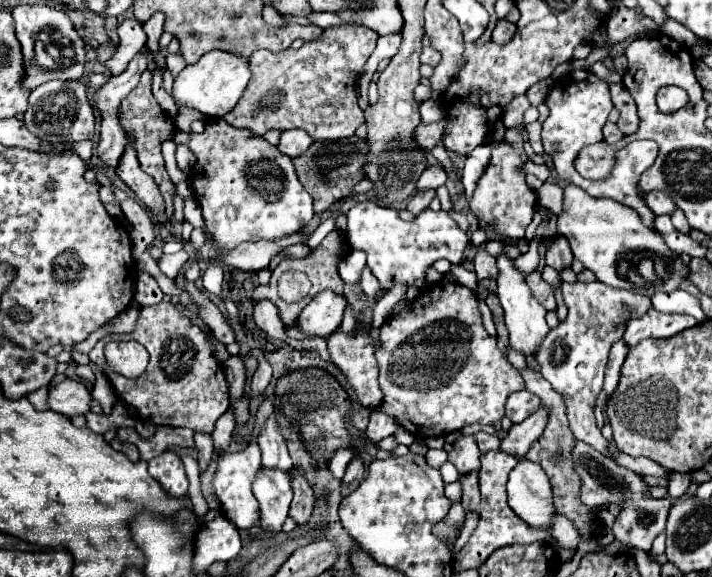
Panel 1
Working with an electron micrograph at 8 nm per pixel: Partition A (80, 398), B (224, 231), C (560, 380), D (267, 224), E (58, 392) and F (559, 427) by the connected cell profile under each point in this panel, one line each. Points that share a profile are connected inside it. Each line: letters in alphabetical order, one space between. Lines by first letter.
A E
B D
C
F

